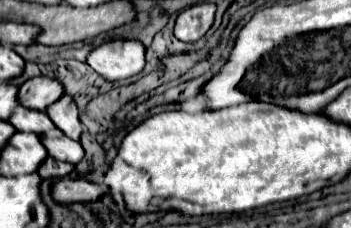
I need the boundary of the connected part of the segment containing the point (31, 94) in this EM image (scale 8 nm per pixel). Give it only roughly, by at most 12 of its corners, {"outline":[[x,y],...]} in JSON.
{"outline":[[50,77],[28,79],[20,87],[20,105],[44,111],[64,95]]}

